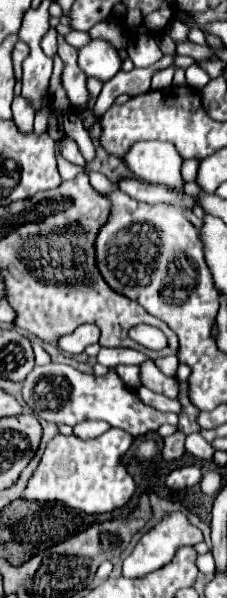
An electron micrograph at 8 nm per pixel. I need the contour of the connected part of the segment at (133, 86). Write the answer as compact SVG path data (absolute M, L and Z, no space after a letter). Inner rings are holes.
M164 56L158 64L154 64L154 66L150 66L150 68L134 68L132 72L122 72L122 70L120 70L114 78L110 78L110 80L104 84L100 96L98 96L96 104L94 104L94 112L96 112L98 116L102 116L102 114L112 106L112 102L116 100L116 96L120 96L120 94L136 96L136 94L148 92L148 90L150 90L150 78L152 78L152 74L154 74L156 70L168 68L172 62L174 62L172 56Z

